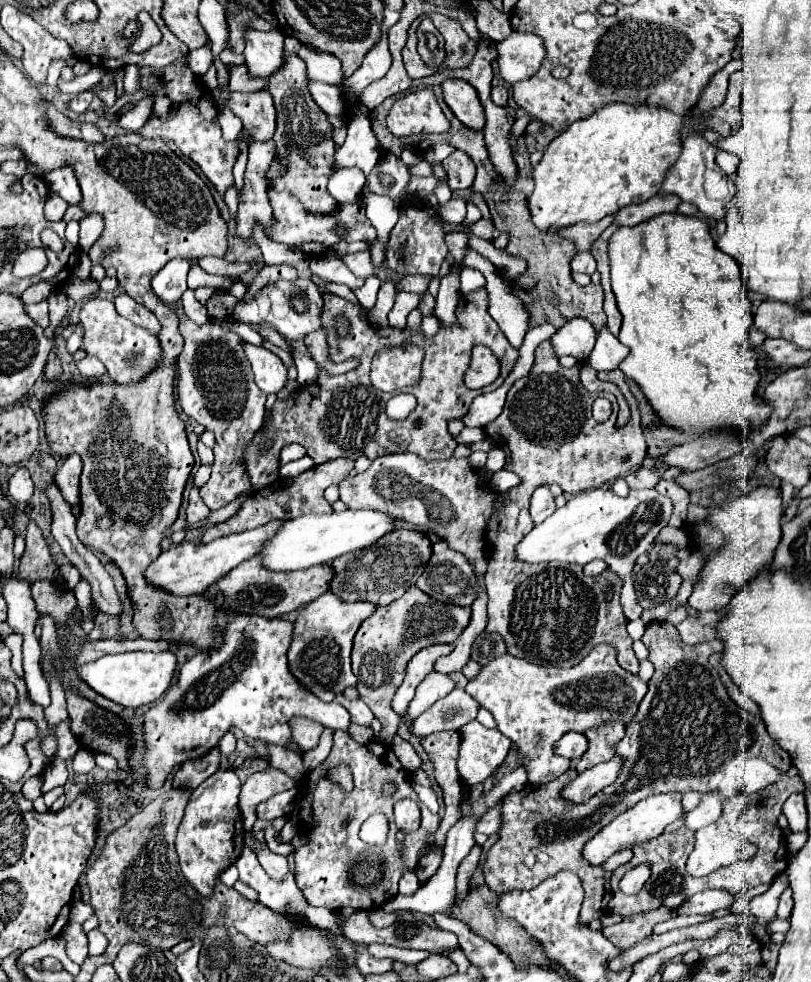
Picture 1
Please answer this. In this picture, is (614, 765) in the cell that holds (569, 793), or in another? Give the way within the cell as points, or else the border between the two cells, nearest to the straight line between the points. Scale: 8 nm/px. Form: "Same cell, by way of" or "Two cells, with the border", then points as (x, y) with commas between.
Same cell, by way of (591, 776)

